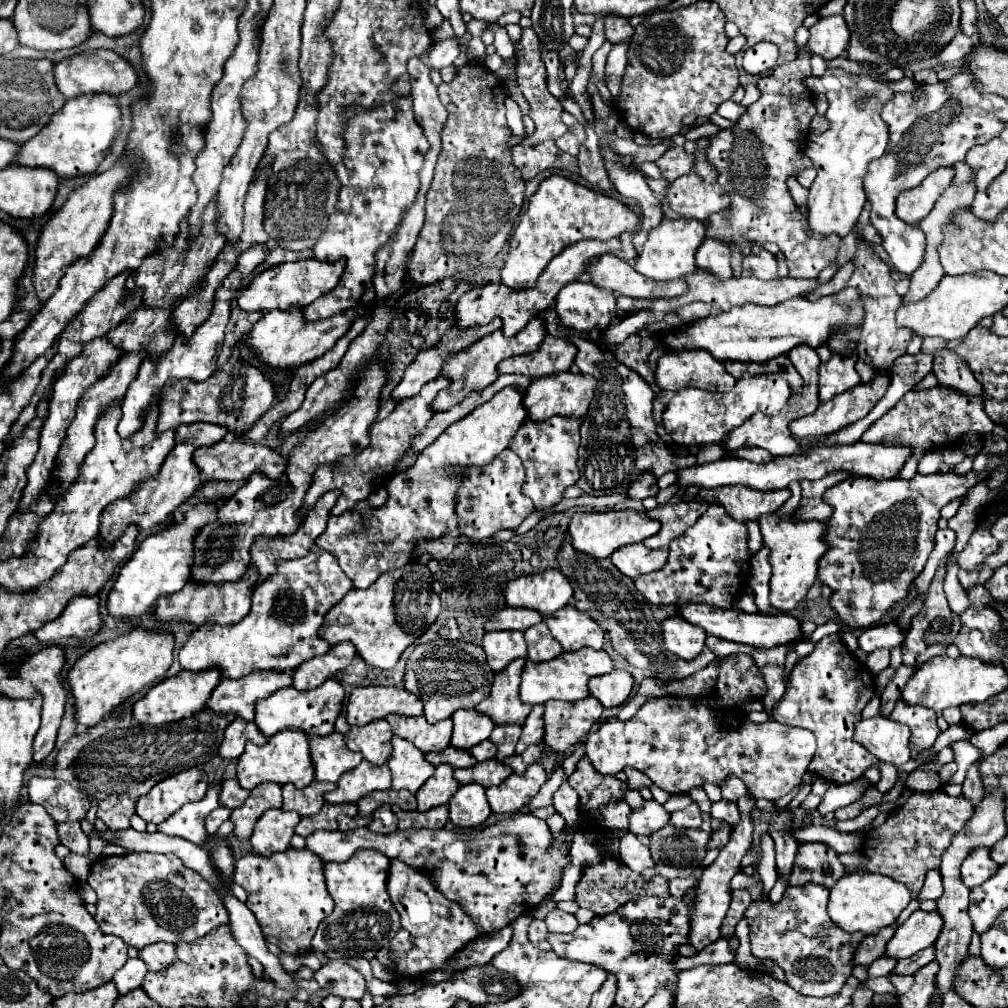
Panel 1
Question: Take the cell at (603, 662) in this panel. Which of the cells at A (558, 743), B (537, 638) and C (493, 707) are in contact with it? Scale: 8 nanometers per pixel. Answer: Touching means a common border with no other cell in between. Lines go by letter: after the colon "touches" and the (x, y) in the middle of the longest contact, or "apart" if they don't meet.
A: touches (566, 700)
B: touches (545, 660)
C: touches (519, 687)

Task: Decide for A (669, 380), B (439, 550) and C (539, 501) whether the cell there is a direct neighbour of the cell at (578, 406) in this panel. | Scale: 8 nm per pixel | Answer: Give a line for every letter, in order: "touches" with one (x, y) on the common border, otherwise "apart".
A: apart
B: touches (523, 406)
C: touches (552, 417)

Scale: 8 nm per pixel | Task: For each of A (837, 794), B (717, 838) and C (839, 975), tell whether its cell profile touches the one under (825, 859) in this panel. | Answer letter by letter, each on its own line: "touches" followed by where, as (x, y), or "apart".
A: apart
B: apart
C: touches (810, 883)

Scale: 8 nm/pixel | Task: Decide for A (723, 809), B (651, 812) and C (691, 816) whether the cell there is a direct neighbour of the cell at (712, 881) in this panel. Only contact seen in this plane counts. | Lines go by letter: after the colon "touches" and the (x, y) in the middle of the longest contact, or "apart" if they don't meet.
A: touches (739, 815)
B: apart
C: apart

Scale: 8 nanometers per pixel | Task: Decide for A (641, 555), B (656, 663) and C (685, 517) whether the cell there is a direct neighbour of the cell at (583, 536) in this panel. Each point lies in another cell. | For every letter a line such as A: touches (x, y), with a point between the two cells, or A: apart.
A: touches (624, 546)
B: touches (584, 552)
C: touches (657, 521)

